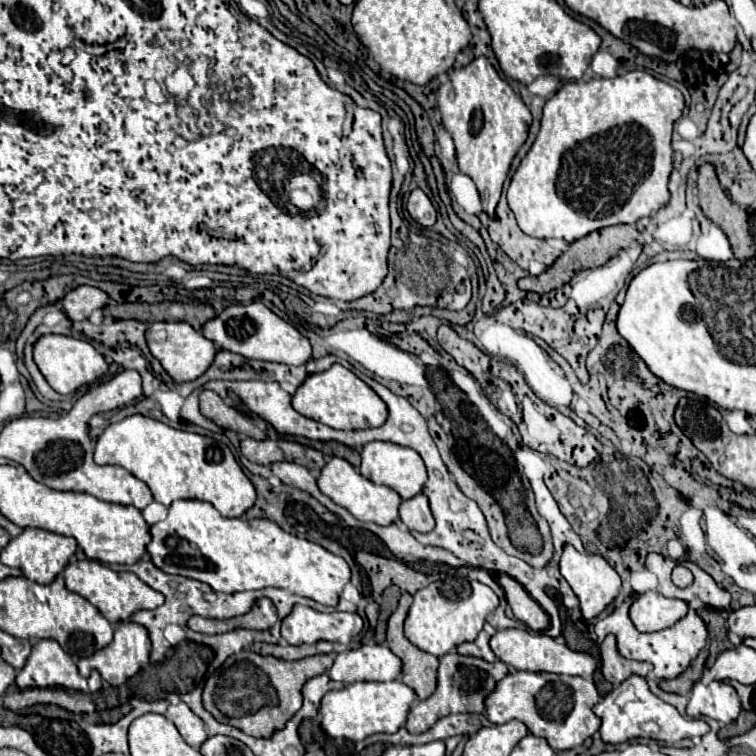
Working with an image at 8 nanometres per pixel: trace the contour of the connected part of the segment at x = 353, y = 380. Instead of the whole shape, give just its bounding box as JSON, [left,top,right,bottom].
[293,363,387,431]

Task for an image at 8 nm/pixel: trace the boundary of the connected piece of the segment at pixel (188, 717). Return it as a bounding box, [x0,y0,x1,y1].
[167,701,207,747]

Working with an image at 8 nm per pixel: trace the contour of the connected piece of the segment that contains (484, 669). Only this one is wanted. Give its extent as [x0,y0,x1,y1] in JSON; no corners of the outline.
[407,651,507,733]

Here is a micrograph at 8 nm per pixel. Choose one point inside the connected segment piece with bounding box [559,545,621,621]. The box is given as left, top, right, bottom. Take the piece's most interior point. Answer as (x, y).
(596, 583)

